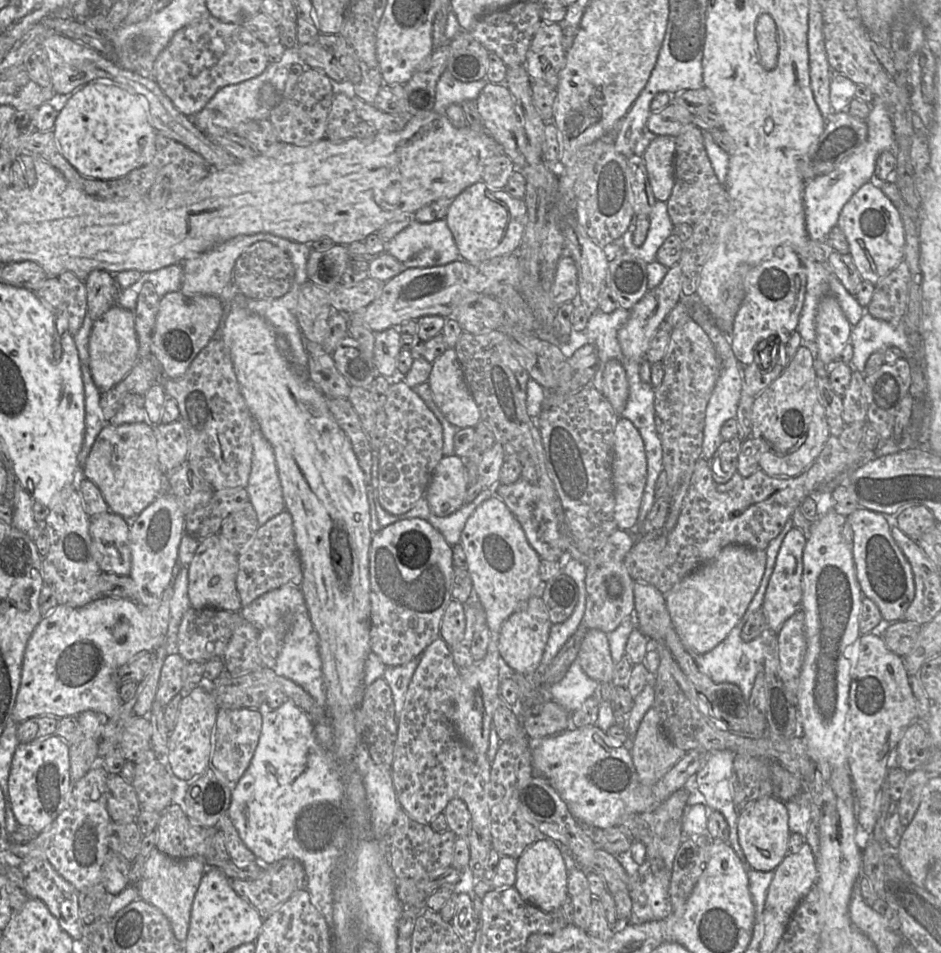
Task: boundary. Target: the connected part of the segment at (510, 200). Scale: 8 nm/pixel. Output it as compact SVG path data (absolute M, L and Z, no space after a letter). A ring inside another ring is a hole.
M478 181L450 202L445 219L461 258L480 264L517 251L527 222L527 206L524 199L512 197L505 188L494 188Z

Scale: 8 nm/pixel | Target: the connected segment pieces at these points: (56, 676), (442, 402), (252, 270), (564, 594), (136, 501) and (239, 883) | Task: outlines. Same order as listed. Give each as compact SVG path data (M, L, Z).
M173 577L170 585L163 592L161 601L157 605L145 607L130 599L99 597L83 607L57 605L53 611L51 611L47 616L43 617L34 629L25 648L22 662L21 682L12 712L12 719L16 723L21 723L29 718L39 716L49 716L55 718L77 716L78 714L88 710L94 711L102 717L107 717L107 719L115 716L123 704L119 696L119 688L121 685L118 685L116 678L116 672L118 668L141 653L151 653L152 650L164 644L165 642L170 617L170 600L173 595L174 578L175 577Z
M447 348L432 363L427 383L433 401L451 424L458 429L477 426L480 411L465 382L455 348Z
M258 241L248 247L236 260L233 269L234 286L252 300L282 297L291 289L294 276L295 269L289 256L268 241Z
M559 573L544 584L542 600L552 624L567 620L573 613L579 597L575 581L564 573Z
M148 422L106 424L97 436L83 466L84 477L101 491L109 510L133 520L149 506L167 485L158 460L156 438Z
M284 858L263 864L254 879L230 879L231 887L267 919L294 893L307 889L307 877L302 863Z

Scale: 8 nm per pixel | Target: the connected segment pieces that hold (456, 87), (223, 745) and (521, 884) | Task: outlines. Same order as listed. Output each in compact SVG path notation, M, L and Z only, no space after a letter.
M445 70L436 85L433 111L446 116L446 109L451 104L461 105L466 100L476 101L487 83L486 78L478 81L462 82Z
M218 708L209 756L211 768L220 773L228 782L235 784L243 776L251 762L259 742L261 729L260 710Z
M542 838L530 845L519 857L516 873L514 886L523 900L547 913L561 909L568 896L569 871L562 851L555 841Z

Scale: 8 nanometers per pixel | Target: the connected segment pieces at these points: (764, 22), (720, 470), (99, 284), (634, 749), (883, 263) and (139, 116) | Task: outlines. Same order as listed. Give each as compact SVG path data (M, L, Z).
M762 14L758 17L755 37L760 63L765 65L767 71L773 70L777 65L778 41L776 24L769 14Z
M738 436L723 440L712 459L708 460L716 483L726 483L737 472L742 442Z
M105 270L92 271L85 281L87 292L87 314L95 322L111 307L117 304L122 289L115 276Z
M654 707L643 717L630 751L639 781L645 786L658 782L686 754L667 738Z
M871 181L863 184L843 206L837 227L844 233L850 255L864 281L876 285L904 259L905 236L900 213Z
M88 83L84 85L82 89L75 91L75 93L67 100L64 106L58 113L58 116L55 120L53 133L55 137L56 144L59 151L63 157L83 176L87 178L94 178L99 180L113 180L121 178L134 169L142 167L149 163L155 155L155 138L158 133L150 124L148 119L147 110L146 110L146 101L145 107L140 102L140 100L129 91L117 86L117 85L107 85L104 83Z

